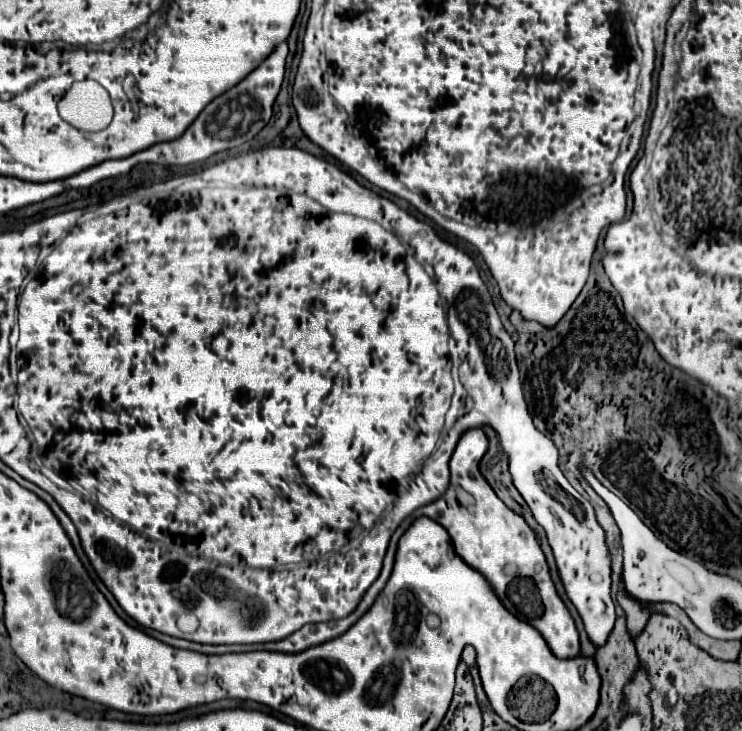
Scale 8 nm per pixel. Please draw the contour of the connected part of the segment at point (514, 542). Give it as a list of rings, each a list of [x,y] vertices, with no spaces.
[[[481,429],[465,431],[449,461],[451,481],[447,491],[437,501],[417,509],[415,513],[423,513],[449,531],[457,555],[489,581],[495,595],[509,613],[513,613],[517,619],[527,619],[527,623],[543,635],[555,657],[577,657],[579,633],[575,621],[555,591],[535,533],[521,515],[505,507],[505,503],[493,493],[479,473],[479,461],[485,451],[485,433]]]

